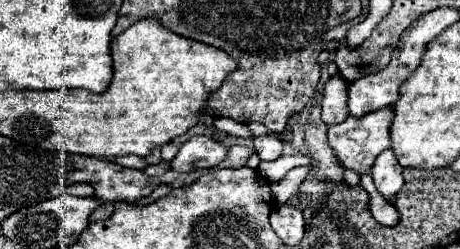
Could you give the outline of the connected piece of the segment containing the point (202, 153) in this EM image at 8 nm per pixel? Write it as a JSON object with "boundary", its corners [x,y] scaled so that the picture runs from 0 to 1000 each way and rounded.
{"boundary":[[[417,546],[391,586],[370,667],[387,691],[409,691],[422,675],[457,675],[474,667],[491,635],[491,618],[496,586],[487,570],[474,570],[452,546]]]}

